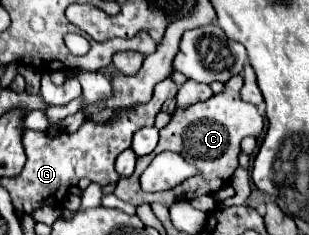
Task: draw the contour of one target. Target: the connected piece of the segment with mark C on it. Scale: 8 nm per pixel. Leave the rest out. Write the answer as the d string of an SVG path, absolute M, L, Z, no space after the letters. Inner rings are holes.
M236 75L224 85L222 93L212 95L208 101L196 103L194 107L188 107L186 111L174 111L172 121L160 129L160 141L156 149L136 161L136 171L130 177L120 177L114 195L120 197L122 201L140 207L144 203L164 203L172 205L176 201L190 201L200 195L212 195L224 183L232 177L232 173L238 169L238 155L240 155L240 141L244 137L260 137L264 129L264 117L258 113L258 109L250 103L244 103L240 99L240 89L242 89L242 77ZM162 151L174 151L182 155L188 163L192 163L198 169L198 175L194 175L180 183L174 189L168 189L164 193L146 193L140 187L140 175L142 171L152 163L152 159L162 153Z

